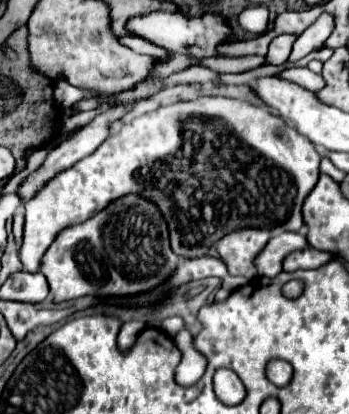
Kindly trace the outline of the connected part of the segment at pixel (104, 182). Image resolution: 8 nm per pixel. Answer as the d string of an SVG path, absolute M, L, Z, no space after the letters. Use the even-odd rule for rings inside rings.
M204 95L192 101L176 101L126 121L122 129L110 135L92 155L78 161L74 167L58 173L52 183L46 183L32 199L26 201L26 223L20 247L20 261L24 271L38 271L42 253L50 247L50 241L64 227L90 219L110 201L126 193L138 193L146 195L156 205L176 205L176 221L168 221L170 243L176 255L206 255L200 259L184 259L172 273L174 287L186 285L194 279L219 277L222 285L216 291L216 301L224 301L232 291L247 281L240 276L231 276L220 257L210 257L210 247L216 245L226 233L248 225L266 227L274 235L284 231L300 231L304 225L302 203L320 177L318 167L320 153L314 149L314 143L298 135L298 131L286 125L282 117L272 115L258 105L252 105L242 99Z

